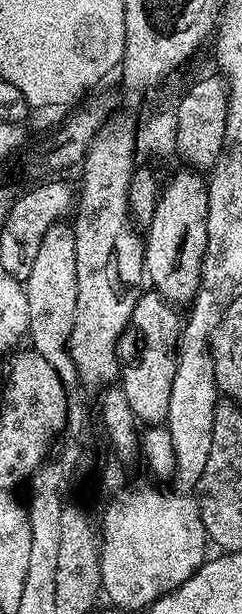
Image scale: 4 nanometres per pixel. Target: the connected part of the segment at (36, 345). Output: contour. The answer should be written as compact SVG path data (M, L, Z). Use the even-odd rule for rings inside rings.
M68 224L51 226L46 236L42 236L42 244L38 244L38 256L34 256L34 268L30 268L30 276L23 287L30 311L27 337L32 338L31 349L37 350L42 360L50 363L64 386L76 388L80 386L80 377L68 351L68 341L74 328L74 308L78 308L78 280L73 227L64 225Z

